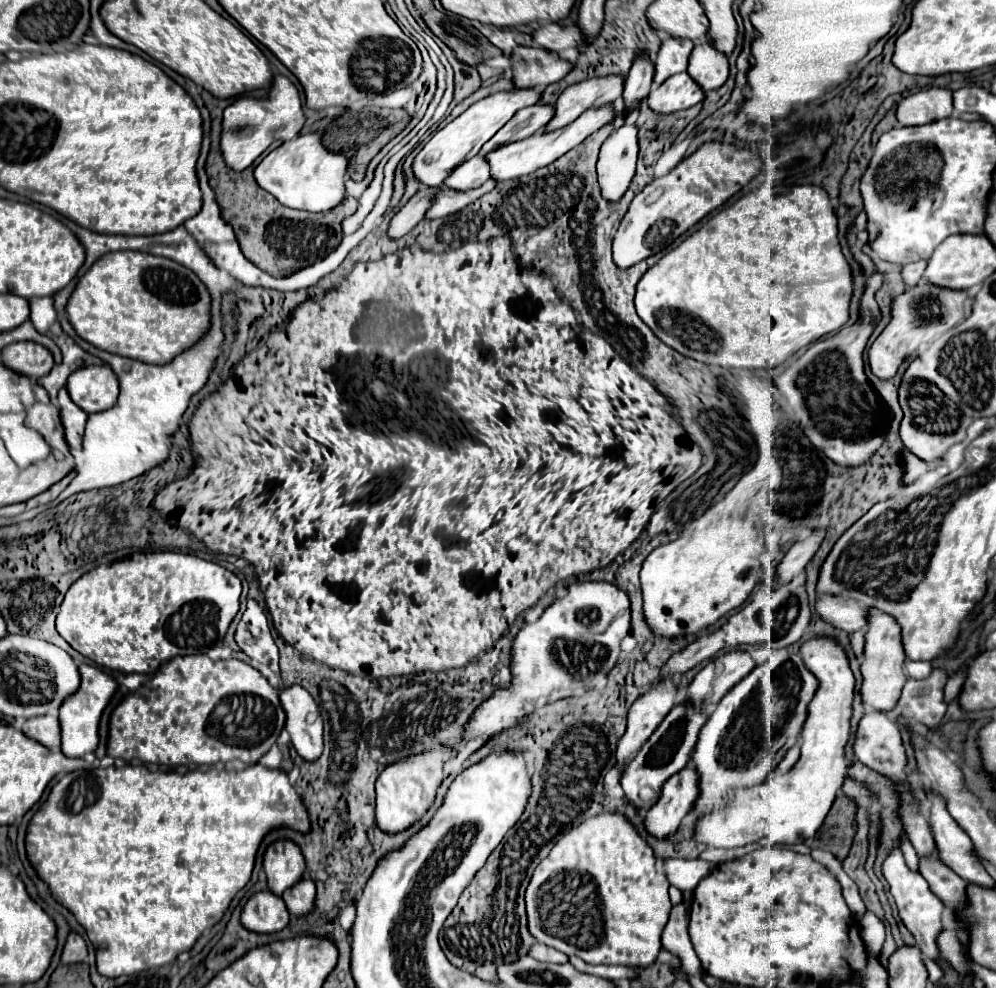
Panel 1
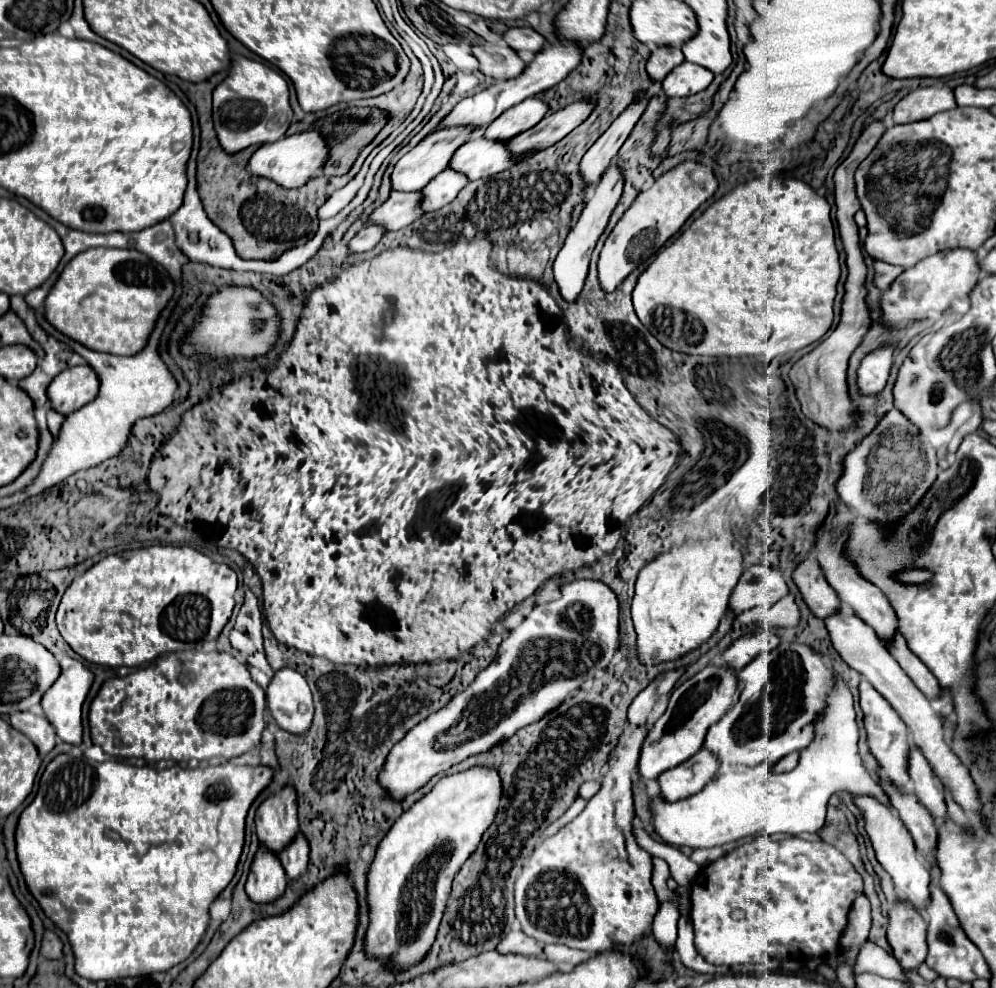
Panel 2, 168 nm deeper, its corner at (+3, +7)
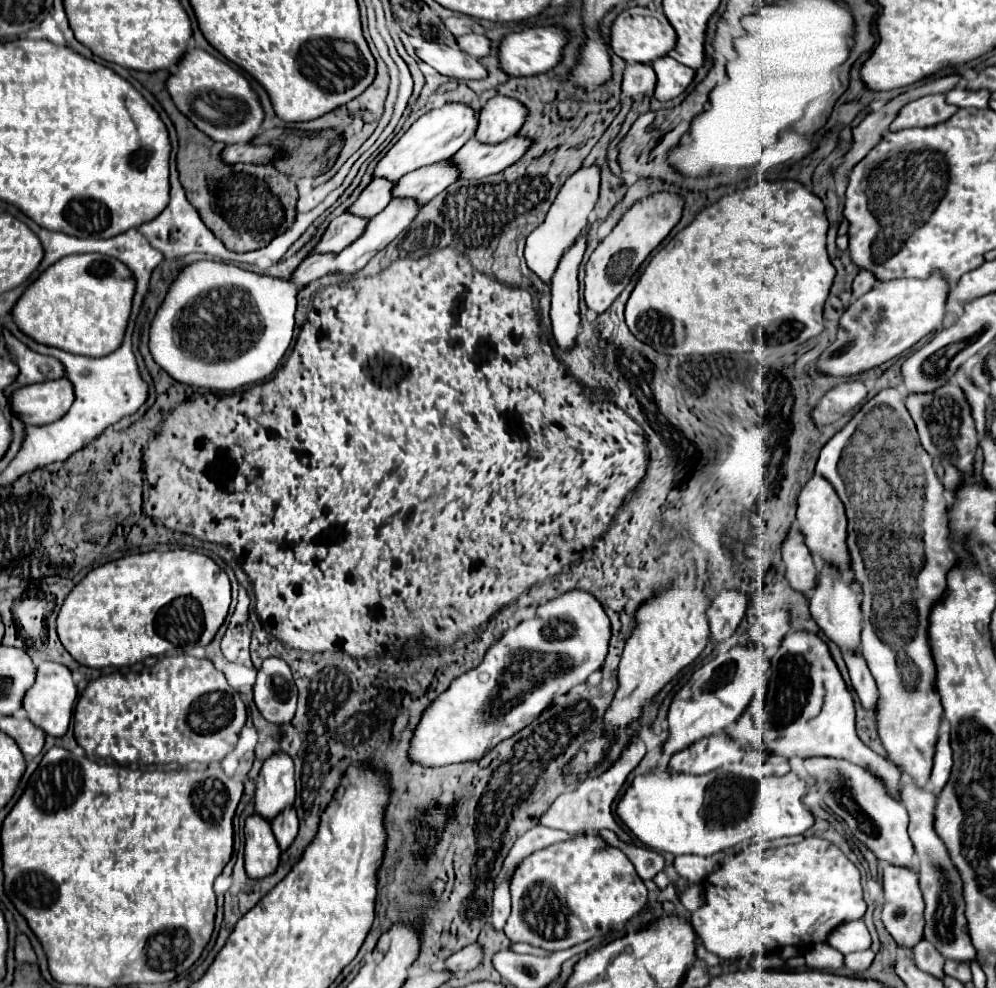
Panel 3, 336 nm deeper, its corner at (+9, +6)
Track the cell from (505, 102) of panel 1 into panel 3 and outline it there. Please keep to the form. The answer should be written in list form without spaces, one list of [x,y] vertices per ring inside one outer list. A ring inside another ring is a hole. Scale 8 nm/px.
[[[383,178],[371,180],[371,184],[359,194],[359,198],[347,208],[347,212],[367,220],[373,218],[389,204],[389,186],[393,186],[393,182],[385,182]]]

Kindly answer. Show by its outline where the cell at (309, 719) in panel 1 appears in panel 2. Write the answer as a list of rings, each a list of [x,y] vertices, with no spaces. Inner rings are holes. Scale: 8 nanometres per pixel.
[[[285,667],[275,673],[265,693],[267,707],[281,729],[293,735],[305,735],[311,729],[315,707],[305,677]]]

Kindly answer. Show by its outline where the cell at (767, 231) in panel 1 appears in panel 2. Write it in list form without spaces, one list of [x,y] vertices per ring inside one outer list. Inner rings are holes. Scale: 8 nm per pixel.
[[[757,177],[747,183],[737,185],[733,191],[717,199],[701,217],[697,217],[689,229],[685,229],[679,237],[675,237],[667,247],[659,251],[655,261],[641,273],[635,289],[633,289],[633,305],[641,323],[671,351],[681,351],[687,355],[709,355],[709,357],[767,357],[773,359],[777,355],[785,355],[791,351],[799,351],[817,339],[821,339],[831,323],[833,323],[833,299],[837,295],[837,281],[841,275],[839,255],[835,249],[835,231],[829,217],[829,203],[825,197],[817,195],[813,187],[805,181],[793,177]]]

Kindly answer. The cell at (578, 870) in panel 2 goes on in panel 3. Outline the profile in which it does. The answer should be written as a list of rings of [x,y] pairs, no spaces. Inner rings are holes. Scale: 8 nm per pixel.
[[[589,832],[569,842],[559,842],[525,858],[511,878],[511,916],[503,928],[511,942],[527,942],[549,952],[565,950],[627,922],[647,904],[647,888],[629,858],[609,846],[601,836]]]

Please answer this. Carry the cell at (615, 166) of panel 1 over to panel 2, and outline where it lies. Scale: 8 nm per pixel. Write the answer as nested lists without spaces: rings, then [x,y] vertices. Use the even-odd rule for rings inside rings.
[[[617,159],[611,161],[611,165],[607,167],[607,171],[603,173],[603,177],[599,179],[599,185],[595,185],[589,201],[585,203],[585,209],[581,211],[581,217],[577,219],[577,225],[573,227],[573,231],[569,233],[569,237],[565,239],[565,245],[563,249],[559,251],[557,259],[555,259],[555,265],[553,265],[553,271],[555,271],[555,281],[559,285],[559,291],[561,295],[567,299],[567,301],[575,301],[575,297],[579,295],[581,287],[583,287],[583,281],[587,277],[587,267],[589,267],[589,259],[591,259],[591,253],[593,253],[593,247],[599,239],[599,235],[603,233],[609,217],[611,217],[611,211],[615,209],[619,197],[621,197],[621,191],[623,191],[623,171],[621,167],[617,165]]]

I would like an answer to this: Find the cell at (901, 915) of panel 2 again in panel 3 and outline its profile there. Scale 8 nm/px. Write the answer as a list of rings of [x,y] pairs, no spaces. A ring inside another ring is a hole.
[[[887,864],[883,870],[883,890],[885,890],[885,904],[883,904],[881,920],[883,920],[885,928],[895,938],[897,944],[913,948],[917,942],[921,942],[923,928],[925,928],[925,918],[923,918],[925,902],[923,902],[923,894],[919,888],[917,872],[907,866]]]

